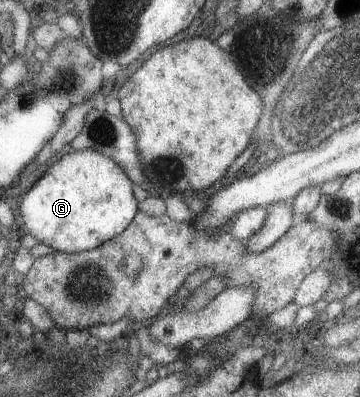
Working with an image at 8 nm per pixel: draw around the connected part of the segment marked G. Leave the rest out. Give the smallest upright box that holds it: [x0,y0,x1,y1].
[19,148,138,254]

